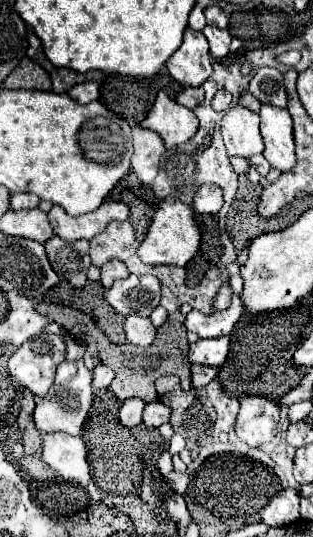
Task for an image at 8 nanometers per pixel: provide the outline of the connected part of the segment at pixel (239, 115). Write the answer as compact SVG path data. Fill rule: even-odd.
M235 105L221 121L221 135L229 157L245 157L263 153L263 139L259 135L259 115Z

